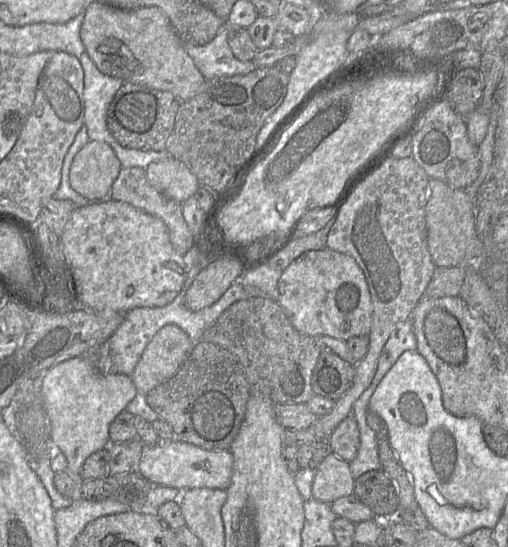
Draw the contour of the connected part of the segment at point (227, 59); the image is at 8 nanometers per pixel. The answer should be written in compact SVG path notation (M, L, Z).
M224 21L216 37L206 45L184 45L185 51L206 80L248 74L257 69L252 61L235 58L228 44L229 23Z

